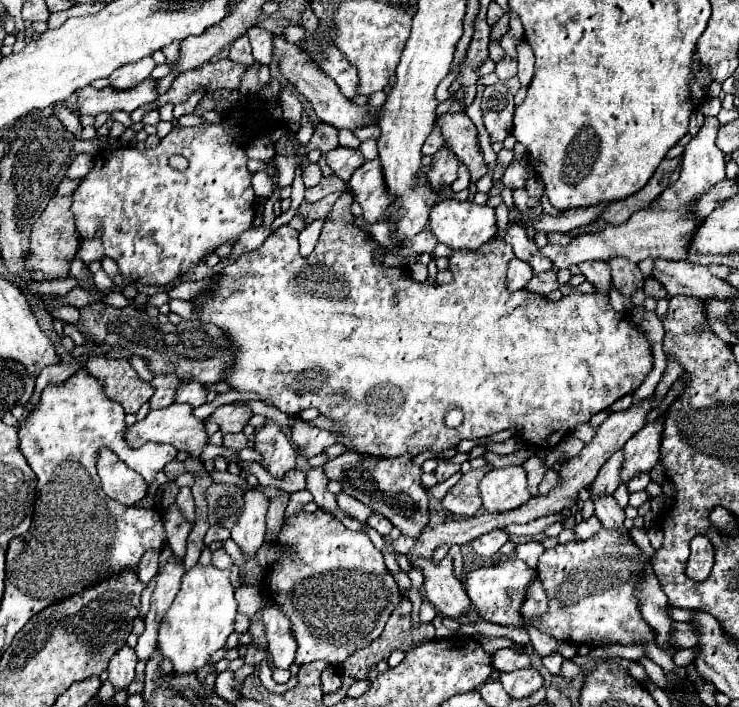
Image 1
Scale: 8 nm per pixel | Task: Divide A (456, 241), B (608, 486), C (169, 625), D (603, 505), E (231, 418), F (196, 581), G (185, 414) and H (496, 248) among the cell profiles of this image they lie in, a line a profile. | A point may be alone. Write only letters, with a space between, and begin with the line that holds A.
A
B
C F
D
E
G
H

